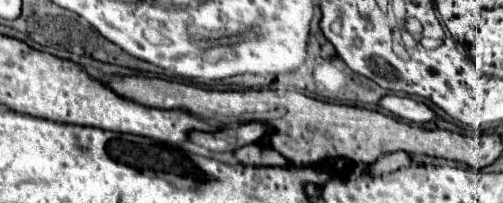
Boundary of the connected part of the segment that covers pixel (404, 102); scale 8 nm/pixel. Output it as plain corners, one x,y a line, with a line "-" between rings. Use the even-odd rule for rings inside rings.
388,94
380,100
380,106
384,110
388,110
390,114
404,118
408,122
416,122
416,124
426,124
430,120
434,120
434,110
428,108
424,102
418,102
410,96
396,96
396,94

